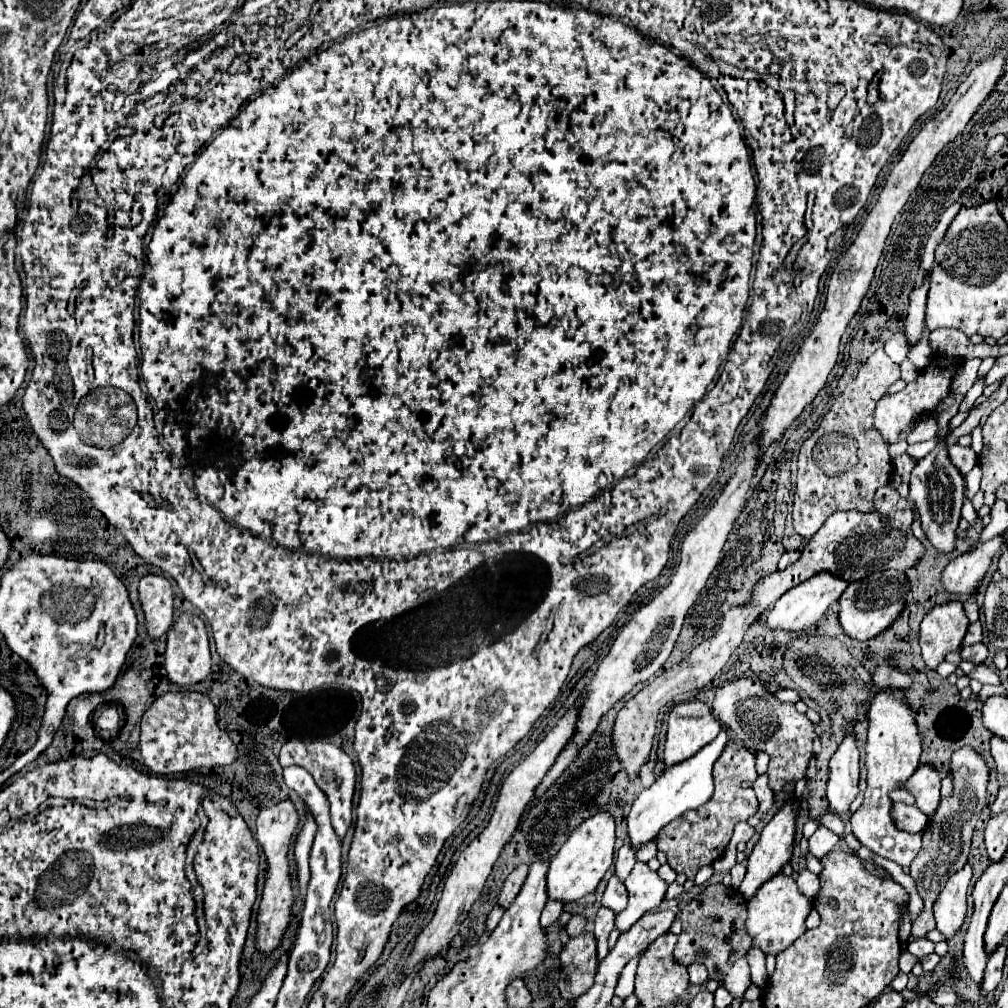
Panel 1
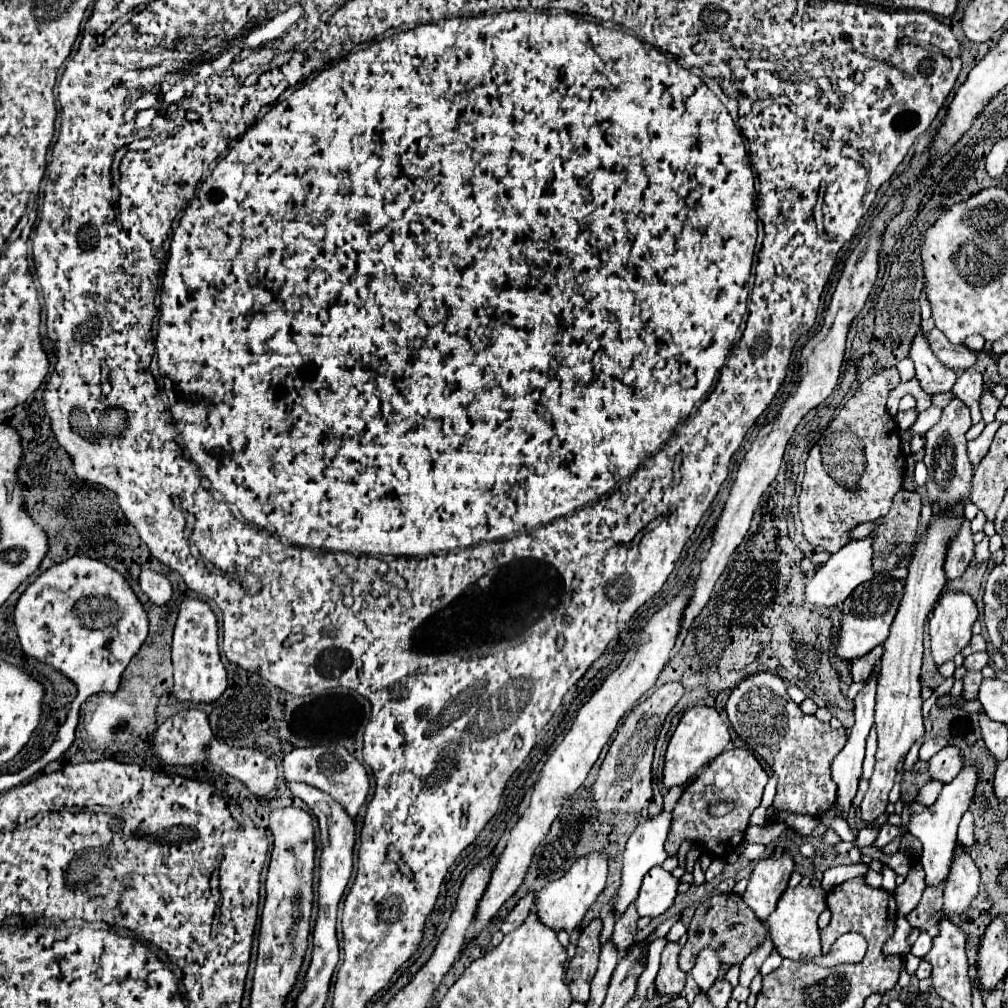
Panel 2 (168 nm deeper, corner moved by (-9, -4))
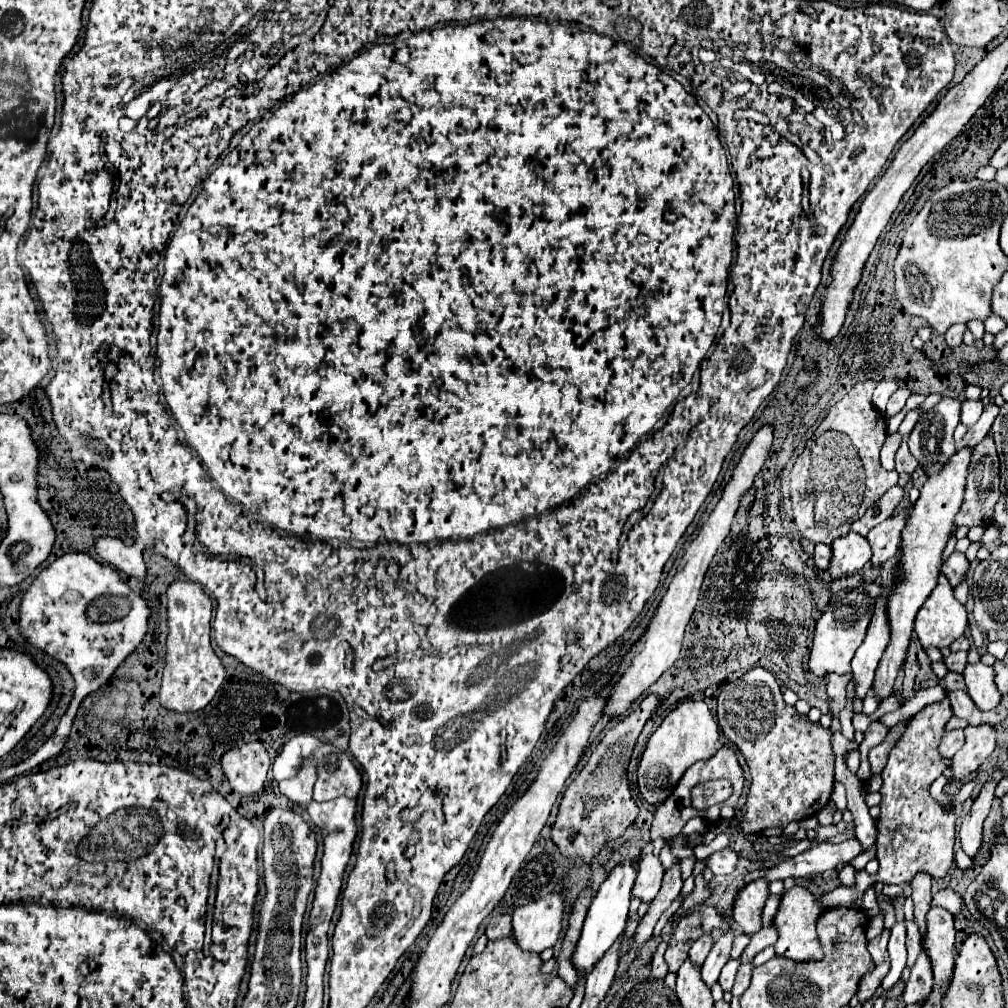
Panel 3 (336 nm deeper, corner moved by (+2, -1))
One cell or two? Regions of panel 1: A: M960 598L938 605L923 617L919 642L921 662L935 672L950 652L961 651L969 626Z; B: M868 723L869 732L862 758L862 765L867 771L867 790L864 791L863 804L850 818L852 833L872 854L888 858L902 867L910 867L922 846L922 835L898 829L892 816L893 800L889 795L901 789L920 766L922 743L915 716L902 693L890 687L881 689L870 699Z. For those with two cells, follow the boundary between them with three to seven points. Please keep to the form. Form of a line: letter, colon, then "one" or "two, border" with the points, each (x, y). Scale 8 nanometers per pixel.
A: one
B: one

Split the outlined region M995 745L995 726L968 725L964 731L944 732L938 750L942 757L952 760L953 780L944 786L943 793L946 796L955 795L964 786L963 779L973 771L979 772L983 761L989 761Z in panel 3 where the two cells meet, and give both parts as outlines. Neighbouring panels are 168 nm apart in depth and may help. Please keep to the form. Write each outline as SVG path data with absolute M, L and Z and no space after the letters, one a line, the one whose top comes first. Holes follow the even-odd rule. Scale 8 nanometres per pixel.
M968 725L964 729L965 743L961 746L956 755L952 758L951 773L953 780L949 781L943 789L946 796L953 796L964 785L963 779L971 775L973 771L980 771L979 765L983 761L989 761L992 751L996 745L995 726Z
M963 730L944 732L938 750L942 757L952 760L954 755L959 752L964 743L965 738Z

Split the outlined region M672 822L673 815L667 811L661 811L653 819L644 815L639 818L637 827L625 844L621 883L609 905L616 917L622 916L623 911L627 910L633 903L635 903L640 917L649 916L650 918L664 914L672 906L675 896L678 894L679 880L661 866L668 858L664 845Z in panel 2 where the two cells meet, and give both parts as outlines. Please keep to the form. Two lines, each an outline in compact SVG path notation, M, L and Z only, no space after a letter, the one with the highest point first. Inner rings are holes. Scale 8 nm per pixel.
M661 811L653 819L644 815L639 818L637 827L635 827L630 839L625 844L622 858L621 883L609 905L614 911L614 914L616 914L616 917L622 916L623 911L627 910L638 899L643 878L649 873L650 869L653 869L654 866L661 865L668 858L664 850L664 845L672 822L673 815L667 811Z
M661 865L650 869L643 878L638 899L635 900L639 916L656 918L664 914L672 906L678 886L678 878Z

